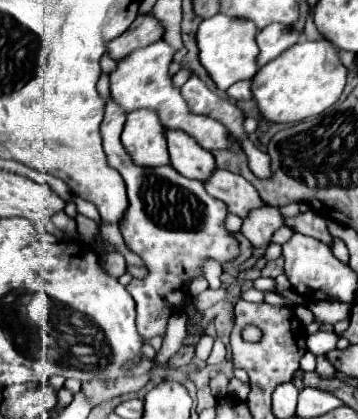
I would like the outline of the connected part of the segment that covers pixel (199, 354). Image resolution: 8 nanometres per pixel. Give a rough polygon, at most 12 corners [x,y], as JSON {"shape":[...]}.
{"shape":[[202,336],[194,352],[194,364],[208,358],[212,350],[212,338]]}

